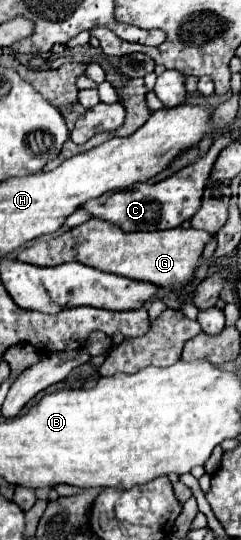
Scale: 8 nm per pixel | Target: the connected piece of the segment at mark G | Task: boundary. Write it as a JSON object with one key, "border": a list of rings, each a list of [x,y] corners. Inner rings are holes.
{"border":[[[91,218],[81,226],[75,226],[67,236],[57,236],[51,240],[41,240],[19,252],[19,260],[35,266],[57,266],[65,260],[79,260],[91,268],[125,276],[131,280],[151,282],[159,288],[169,288],[173,292],[183,290],[195,276],[195,268],[201,260],[205,244],[213,236],[195,228],[171,228],[159,232],[121,232],[115,224]],[[79,230],[79,232],[77,232]],[[75,236],[79,242],[71,252],[65,252],[65,238]]]}

